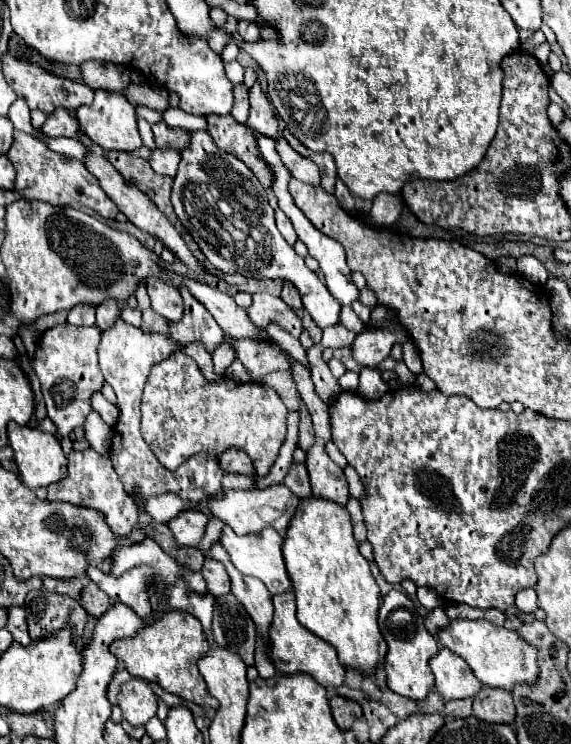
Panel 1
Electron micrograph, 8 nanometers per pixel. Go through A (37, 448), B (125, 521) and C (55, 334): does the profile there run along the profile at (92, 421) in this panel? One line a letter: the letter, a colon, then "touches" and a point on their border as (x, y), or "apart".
A: apart
B: touches (97, 452)
C: touches (85, 418)

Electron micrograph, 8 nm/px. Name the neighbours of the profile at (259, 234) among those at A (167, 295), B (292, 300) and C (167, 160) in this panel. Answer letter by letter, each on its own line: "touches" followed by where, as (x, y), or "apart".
A: apart
B: touches (297, 291)
C: touches (178, 163)

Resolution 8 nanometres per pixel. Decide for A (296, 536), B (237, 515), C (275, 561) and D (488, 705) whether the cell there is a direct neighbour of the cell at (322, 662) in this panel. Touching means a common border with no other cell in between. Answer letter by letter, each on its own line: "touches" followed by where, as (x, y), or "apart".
A: touches (314, 633)
B: apart
C: touches (282, 592)
D: apart

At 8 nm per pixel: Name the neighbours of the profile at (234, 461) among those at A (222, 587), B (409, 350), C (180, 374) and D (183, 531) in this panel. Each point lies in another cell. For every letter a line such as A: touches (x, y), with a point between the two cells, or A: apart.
A: apart
B: apart
C: touches (245, 453)
D: apart

